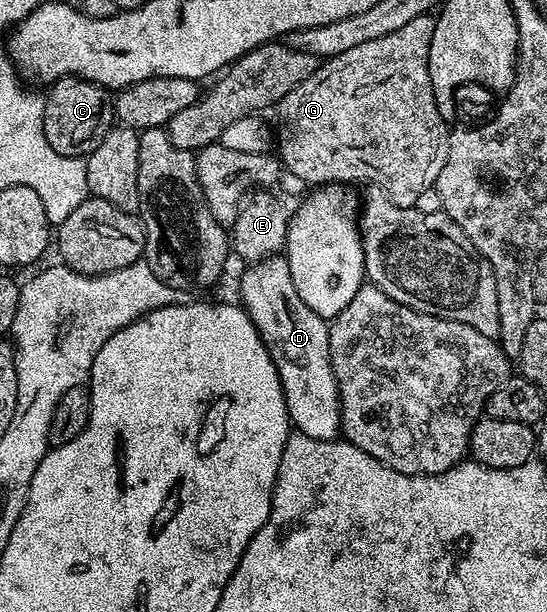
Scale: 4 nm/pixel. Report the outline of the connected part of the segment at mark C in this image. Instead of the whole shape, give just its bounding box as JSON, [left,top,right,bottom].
[44,76,114,158]

